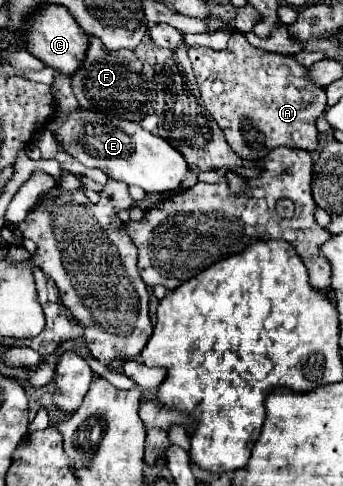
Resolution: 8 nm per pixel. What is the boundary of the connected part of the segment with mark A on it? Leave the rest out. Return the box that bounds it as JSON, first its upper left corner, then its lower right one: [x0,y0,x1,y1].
[188,38,326,160]

